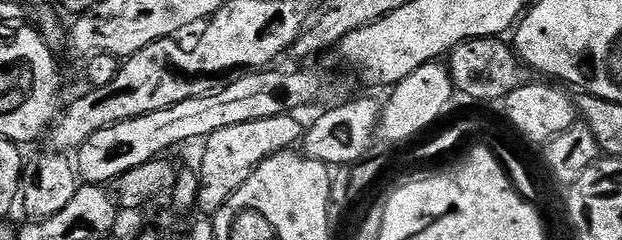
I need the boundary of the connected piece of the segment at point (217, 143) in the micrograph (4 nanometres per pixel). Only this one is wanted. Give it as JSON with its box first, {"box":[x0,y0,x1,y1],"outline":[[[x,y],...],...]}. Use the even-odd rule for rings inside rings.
{"box":[195,114,304,217],"outline":[[[294,114],[278,115],[277,117],[265,117],[261,121],[245,121],[245,125],[228,125],[226,129],[217,129],[217,133],[208,135],[202,140],[203,152],[199,155],[199,188],[197,189],[197,201],[195,207],[198,214],[203,217],[214,217],[253,177],[255,170],[266,161],[282,151],[290,151],[303,138],[304,124],[299,124]]]}

